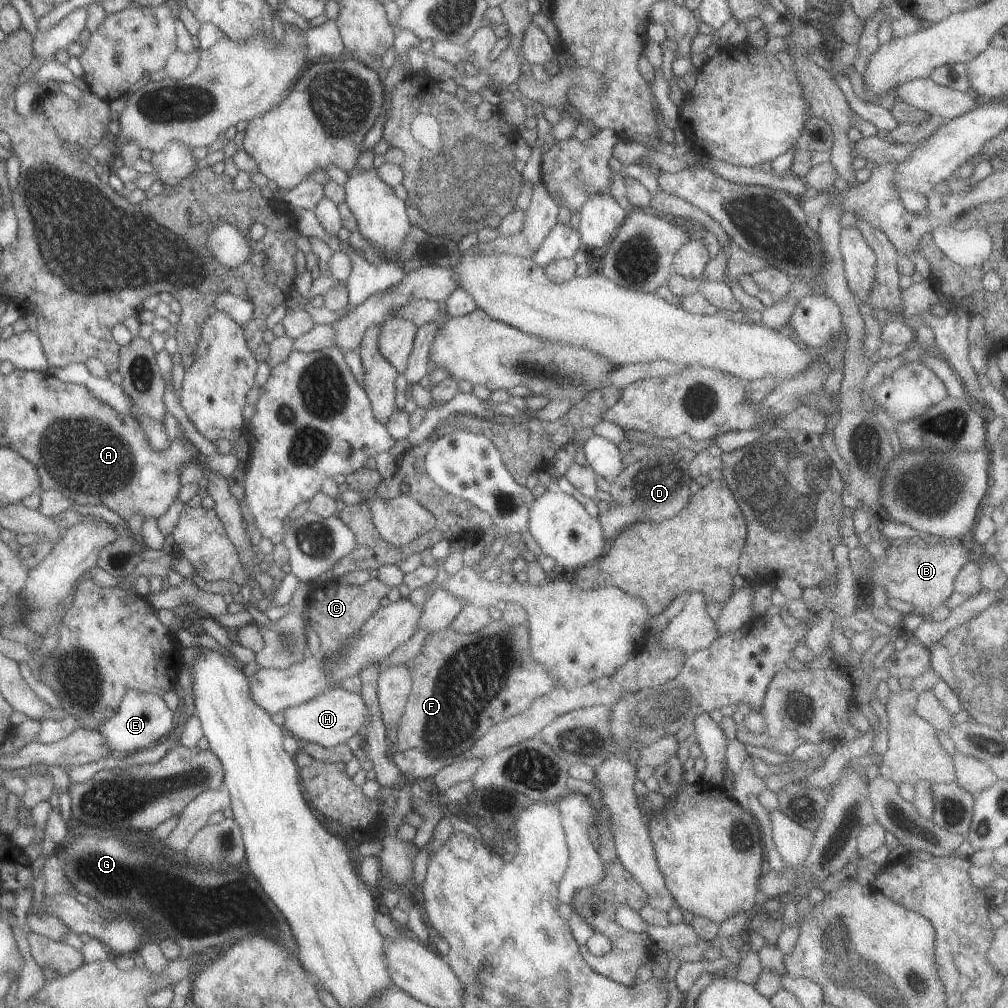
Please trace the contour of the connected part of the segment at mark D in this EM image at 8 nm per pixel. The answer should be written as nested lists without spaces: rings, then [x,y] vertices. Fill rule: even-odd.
[[[663,451],[660,455],[651,454],[650,456],[643,456],[639,460],[635,460],[631,464],[628,464],[617,476],[609,483],[609,496],[611,496],[611,502],[613,506],[609,505],[609,508],[605,512],[598,513],[596,516],[599,526],[602,529],[603,537],[606,538],[606,542],[610,542],[614,537],[621,532],[623,528],[627,528],[629,524],[635,524],[635,522],[647,521],[659,521],[671,518],[675,516],[690,499],[691,492],[689,492],[689,482],[691,478],[687,472],[687,463],[683,462],[680,458],[674,454],[673,451]]]

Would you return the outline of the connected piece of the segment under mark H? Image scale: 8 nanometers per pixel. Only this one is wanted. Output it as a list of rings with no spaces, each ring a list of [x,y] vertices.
[[[331,686],[307,702],[284,709],[282,713],[282,728],[287,735],[294,737],[300,743],[308,742],[322,747],[334,747],[344,743],[369,720],[369,714],[361,700],[361,695],[347,692],[338,686]]]

